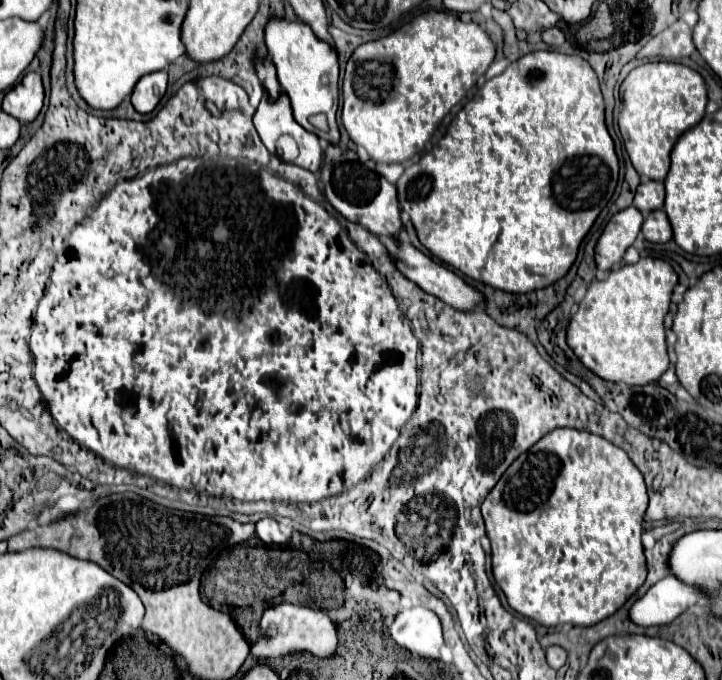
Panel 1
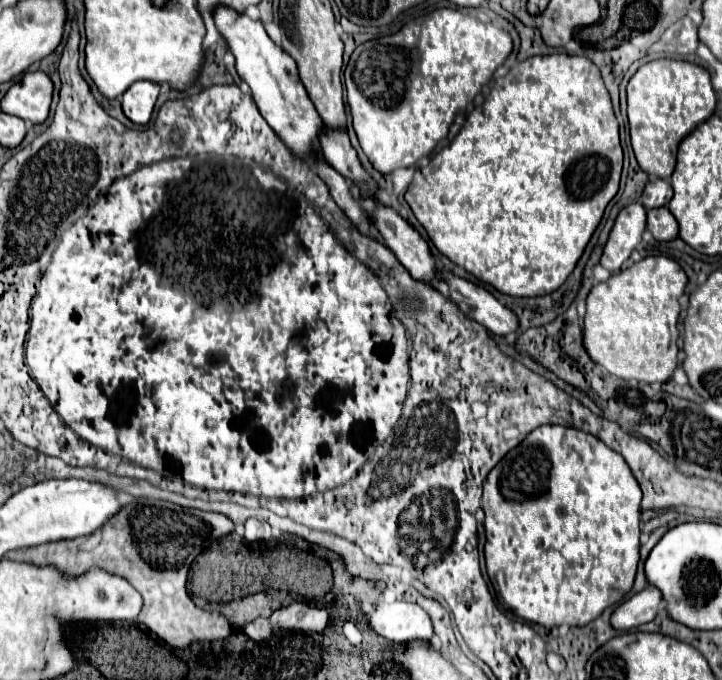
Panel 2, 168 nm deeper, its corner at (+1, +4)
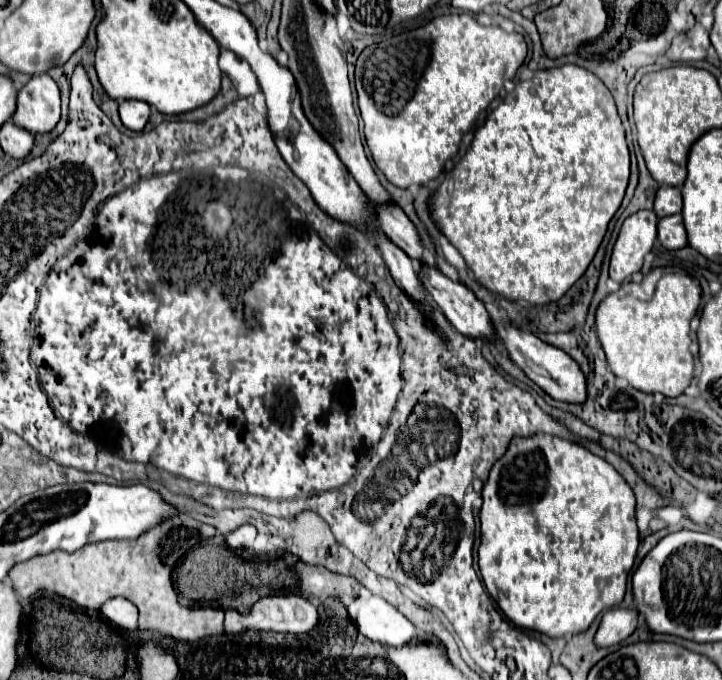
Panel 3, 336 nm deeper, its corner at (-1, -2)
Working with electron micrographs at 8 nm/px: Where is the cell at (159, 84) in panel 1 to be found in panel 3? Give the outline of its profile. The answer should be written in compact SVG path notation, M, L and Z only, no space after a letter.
M125 100L123 104L119 104L119 114L121 114L123 124L129 130L141 132L149 120L151 106L147 102L141 102L141 100Z

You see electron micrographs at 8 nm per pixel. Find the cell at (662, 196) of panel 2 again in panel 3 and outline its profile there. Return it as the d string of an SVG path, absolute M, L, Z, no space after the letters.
M661 186L657 190L655 204L653 204L653 212L659 218L665 218L665 216L671 216L671 214L681 212L681 206L683 206L683 202L681 202L681 190L679 188Z

